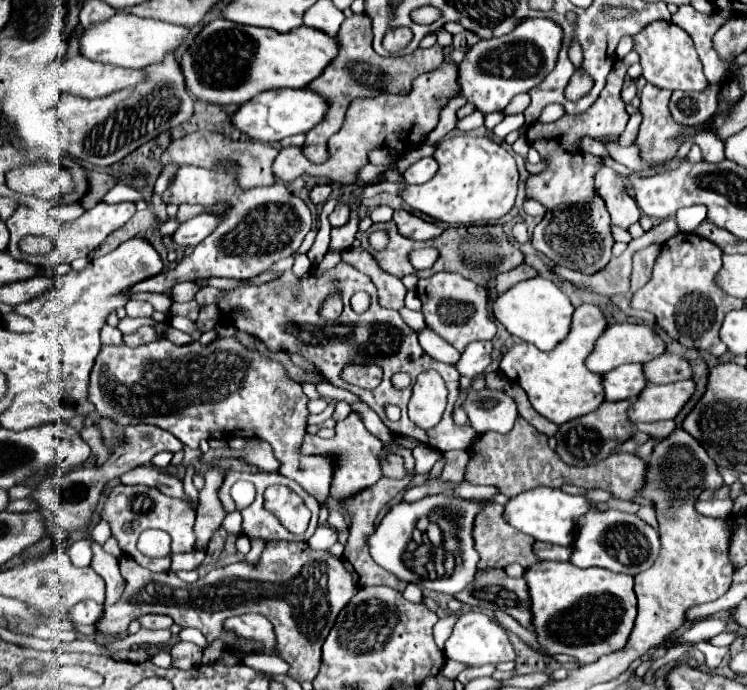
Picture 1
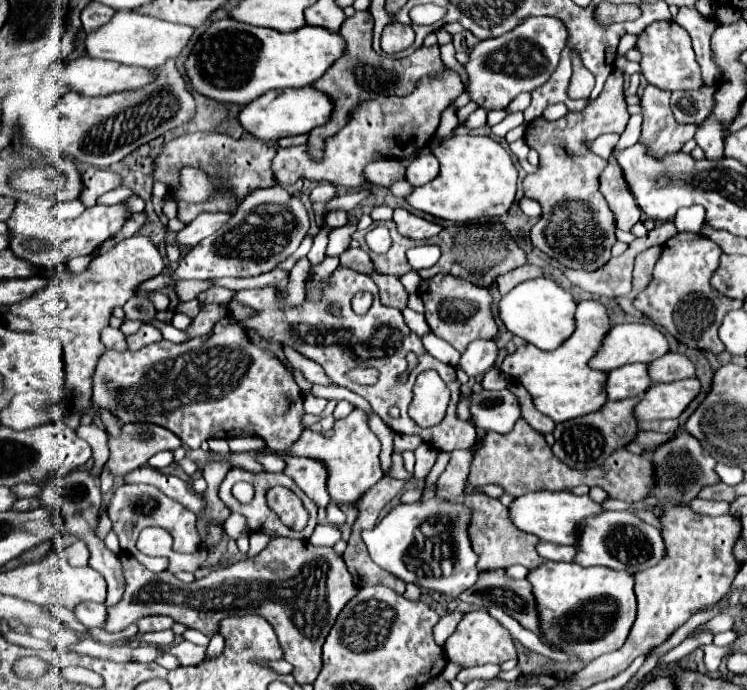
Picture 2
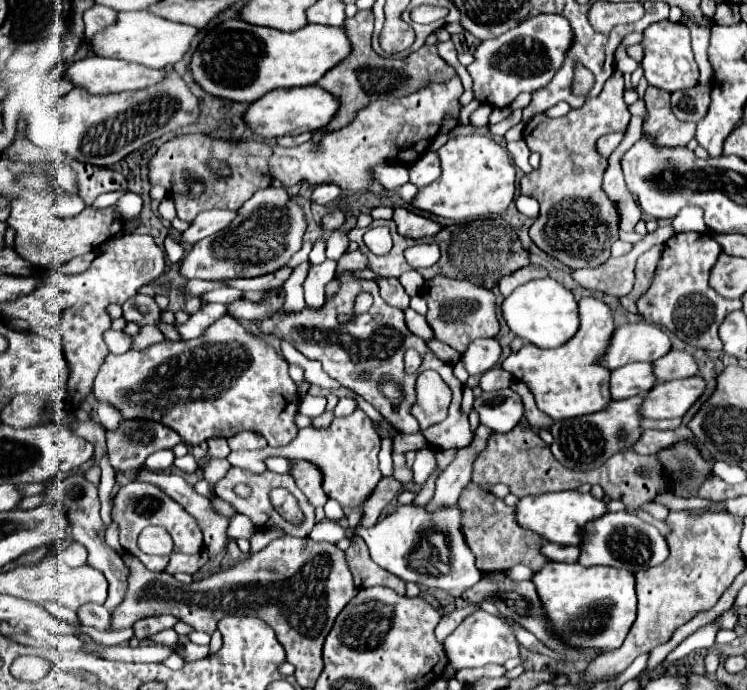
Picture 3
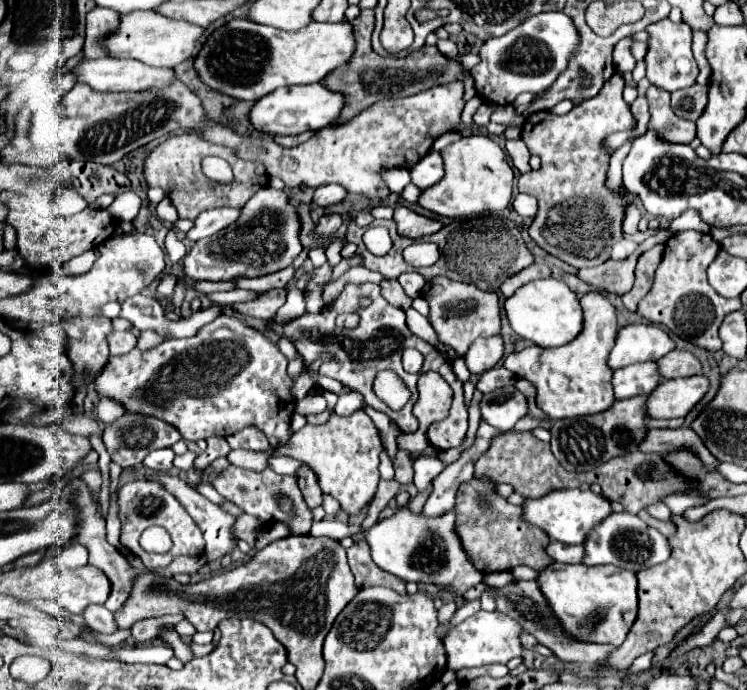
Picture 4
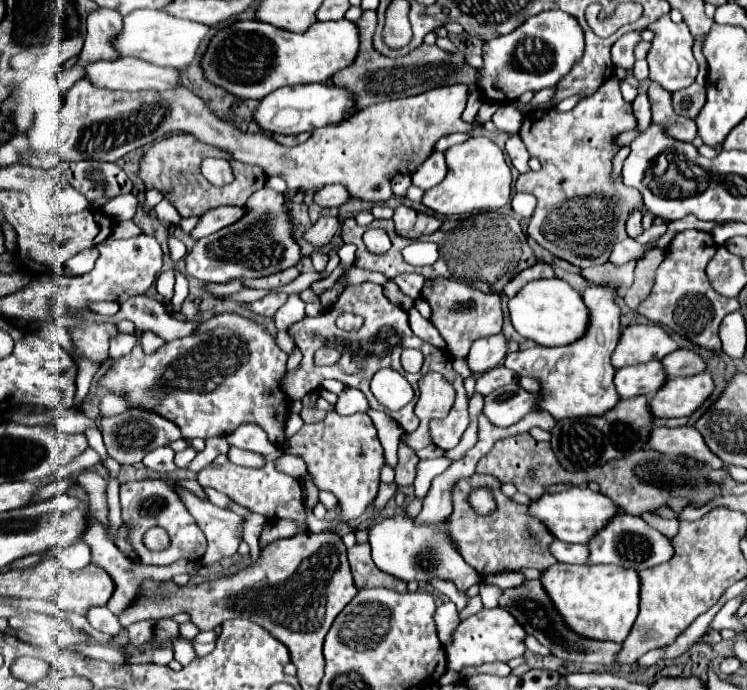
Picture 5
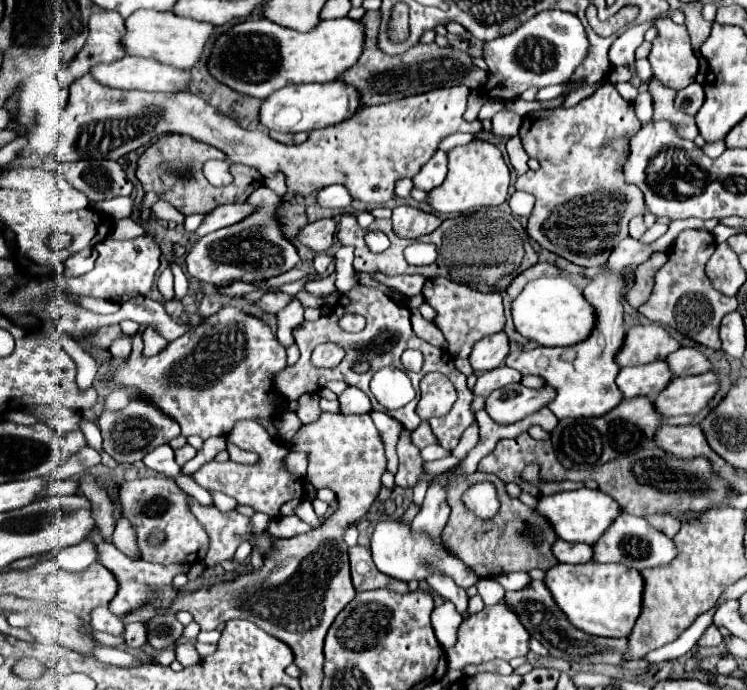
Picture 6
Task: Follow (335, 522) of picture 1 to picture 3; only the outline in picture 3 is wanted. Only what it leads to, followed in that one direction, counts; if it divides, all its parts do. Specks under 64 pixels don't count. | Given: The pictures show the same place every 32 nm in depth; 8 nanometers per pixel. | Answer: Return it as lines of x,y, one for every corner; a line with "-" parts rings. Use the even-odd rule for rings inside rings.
330,500
324,506
324,510
326,510
326,518
332,520
332,522
340,522
344,518
344,512
342,512
342,508
340,508
340,504
336,500

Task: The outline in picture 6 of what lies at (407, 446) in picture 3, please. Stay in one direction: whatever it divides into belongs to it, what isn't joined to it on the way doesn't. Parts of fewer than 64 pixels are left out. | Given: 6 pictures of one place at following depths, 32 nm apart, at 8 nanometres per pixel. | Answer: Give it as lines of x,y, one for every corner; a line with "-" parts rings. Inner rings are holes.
421,422
418,429
413,431
411,439
413,444
419,449
423,449
436,442
436,438
432,436
432,430
428,422

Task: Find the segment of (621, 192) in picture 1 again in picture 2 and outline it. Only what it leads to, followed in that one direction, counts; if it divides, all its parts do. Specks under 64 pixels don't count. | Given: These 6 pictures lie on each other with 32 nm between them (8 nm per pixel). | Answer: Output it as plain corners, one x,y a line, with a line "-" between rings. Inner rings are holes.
610,156
608,168
604,168
600,172
600,192
606,198
612,214
614,214
616,226
620,230
628,232
640,220
642,212
640,212
640,206
636,204
634,196
630,194
614,156

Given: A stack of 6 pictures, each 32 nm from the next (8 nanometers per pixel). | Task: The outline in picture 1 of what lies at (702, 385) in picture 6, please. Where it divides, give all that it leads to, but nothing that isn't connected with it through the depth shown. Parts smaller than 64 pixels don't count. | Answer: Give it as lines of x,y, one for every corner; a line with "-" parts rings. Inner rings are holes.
680,380
672,384
648,384
628,408
628,418
632,424
658,422
666,418
676,418
680,408
694,394
692,380

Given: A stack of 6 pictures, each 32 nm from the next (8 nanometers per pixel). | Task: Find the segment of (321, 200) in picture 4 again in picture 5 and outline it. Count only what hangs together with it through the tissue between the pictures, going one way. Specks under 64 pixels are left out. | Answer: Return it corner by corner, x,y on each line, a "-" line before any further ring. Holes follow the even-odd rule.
334,184
334,186
324,186
320,188
316,194
314,194
314,200
316,204
320,204
322,208
330,208
330,206
340,206
348,200
348,190
340,184

